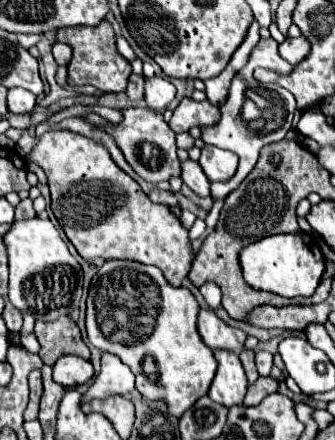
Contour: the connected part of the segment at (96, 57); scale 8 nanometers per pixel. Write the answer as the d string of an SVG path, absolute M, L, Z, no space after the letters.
M104 19L100 25L96 27L88 27L88 25L76 25L76 27L64 27L58 29L56 41L66 43L74 49L74 57L68 65L68 85L76 87L76 85L94 85L100 91L112 91L112 93L120 93L126 89L128 77L132 73L132 65L130 61L126 61L118 49L116 49L116 33L112 29L112 25Z

